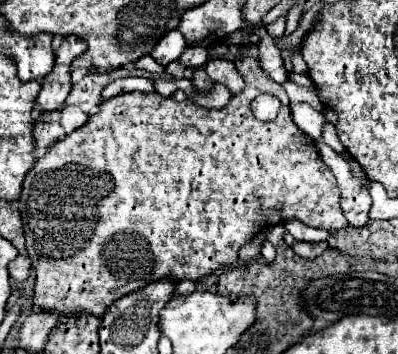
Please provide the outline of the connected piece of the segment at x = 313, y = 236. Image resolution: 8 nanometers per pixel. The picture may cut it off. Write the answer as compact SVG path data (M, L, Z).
M287 222L285 224L287 232L297 240L297 242L325 242L333 236L331 230L321 230L321 228L311 228L311 226L303 226L297 222Z

